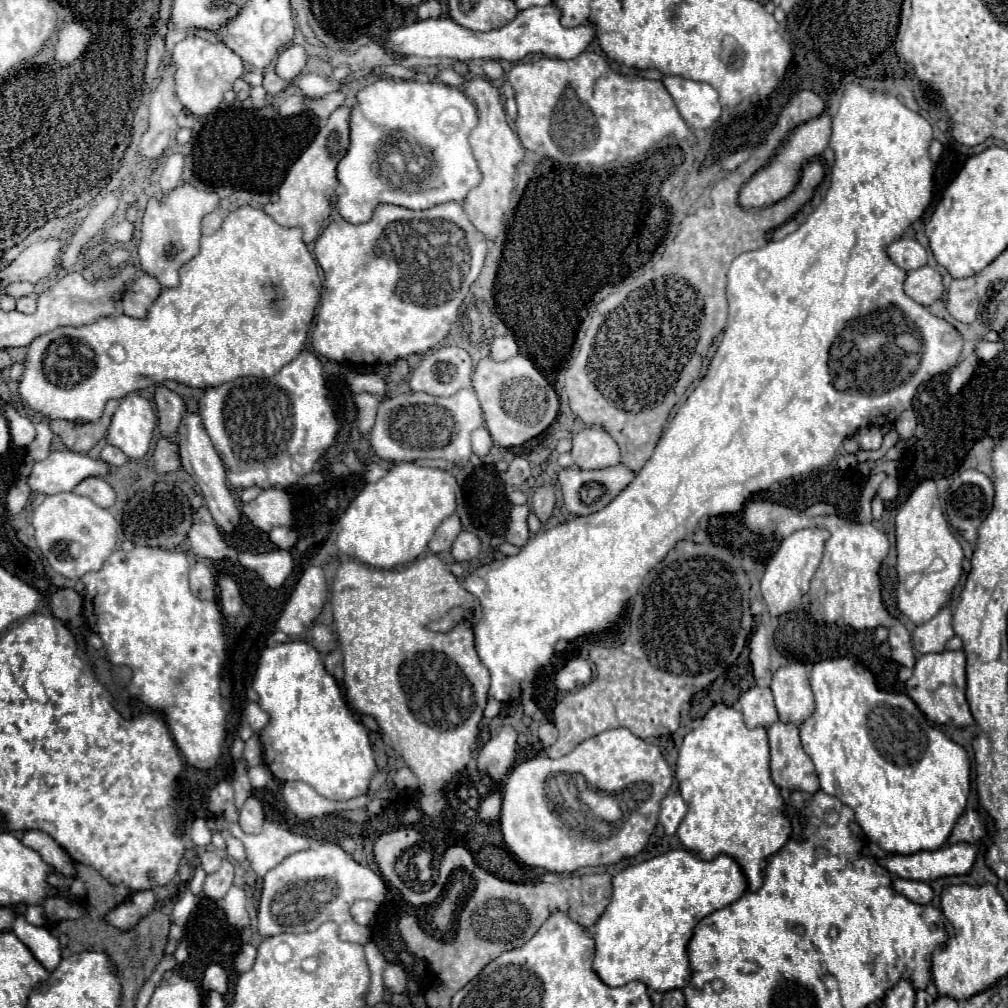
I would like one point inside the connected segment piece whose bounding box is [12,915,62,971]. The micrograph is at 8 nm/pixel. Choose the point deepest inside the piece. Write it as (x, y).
(44, 947)

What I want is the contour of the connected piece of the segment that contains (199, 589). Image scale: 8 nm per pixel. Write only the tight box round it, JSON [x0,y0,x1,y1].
[190,561,216,599]

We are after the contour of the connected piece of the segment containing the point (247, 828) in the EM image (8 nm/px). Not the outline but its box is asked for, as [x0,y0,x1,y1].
[238,797,264,833]

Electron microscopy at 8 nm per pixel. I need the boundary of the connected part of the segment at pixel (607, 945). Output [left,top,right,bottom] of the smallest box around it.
[594,849,746,993]

